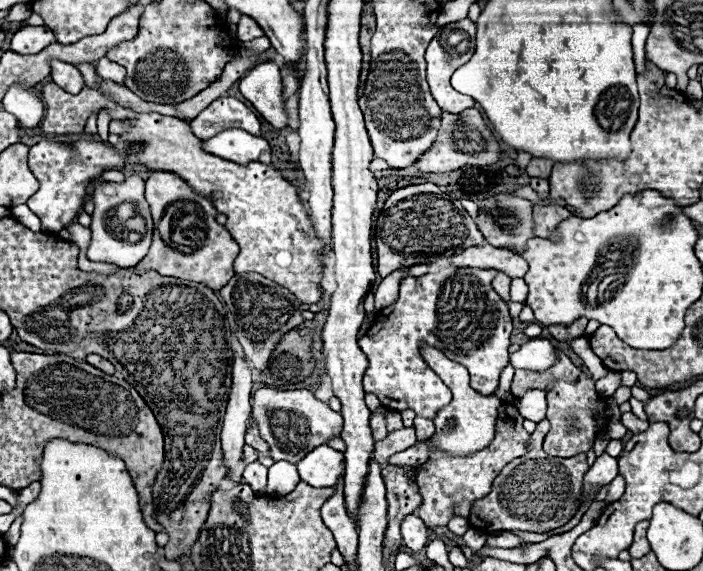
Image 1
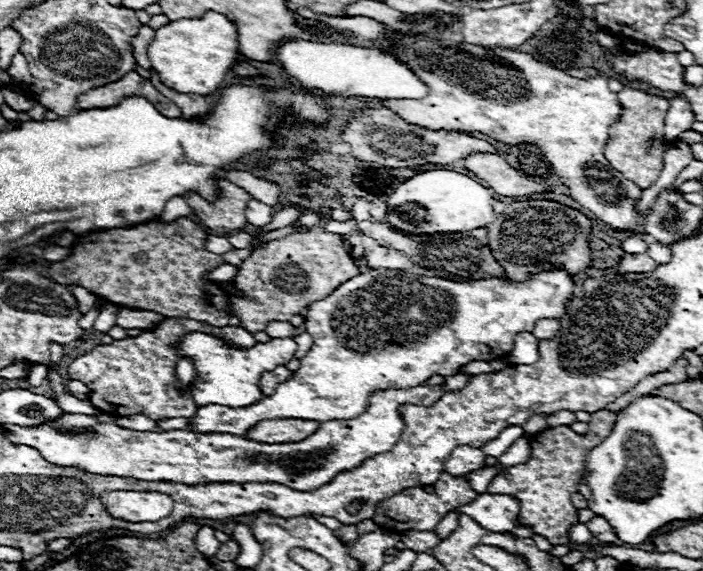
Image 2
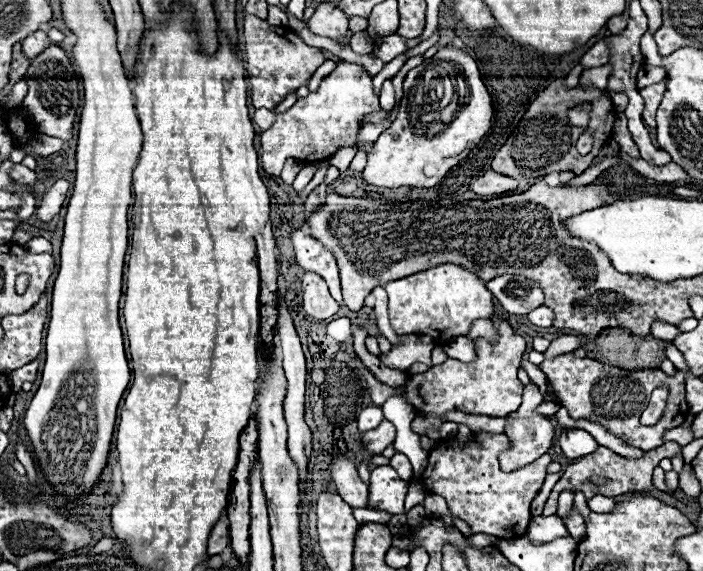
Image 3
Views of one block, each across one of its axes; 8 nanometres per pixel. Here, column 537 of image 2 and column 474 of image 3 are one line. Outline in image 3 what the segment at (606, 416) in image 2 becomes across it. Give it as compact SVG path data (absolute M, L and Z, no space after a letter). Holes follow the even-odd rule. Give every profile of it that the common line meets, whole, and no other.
M476 432L464 448L460 448L456 440L446 440L430 452L428 468L422 476L428 492L446 498L450 512L462 518L472 528L472 534L490 534L498 538L520 538L526 534L530 502L542 488L552 458L544 454L514 472L502 472L498 456L508 448L510 441L506 434Z

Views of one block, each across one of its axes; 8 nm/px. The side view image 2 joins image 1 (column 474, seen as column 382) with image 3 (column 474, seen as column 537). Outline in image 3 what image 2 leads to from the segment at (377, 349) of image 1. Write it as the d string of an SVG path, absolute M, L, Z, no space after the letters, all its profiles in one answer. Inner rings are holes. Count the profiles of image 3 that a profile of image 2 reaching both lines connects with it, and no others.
M440 264L424 272L416 272L406 278L388 282L384 288L390 298L390 324L396 330L396 334L418 332L444 344L456 336L466 336L474 320L490 320L494 316L494 302L492 294L486 290L486 284L480 282L476 274L456 264Z

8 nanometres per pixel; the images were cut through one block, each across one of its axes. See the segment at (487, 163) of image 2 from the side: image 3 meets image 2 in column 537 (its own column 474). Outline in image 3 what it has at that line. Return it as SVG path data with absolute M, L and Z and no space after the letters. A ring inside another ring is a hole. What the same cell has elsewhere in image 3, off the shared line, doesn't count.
M488 170L474 184L470 184L470 190L476 194L482 194L482 196L490 196L490 194L502 194L502 192L514 190L516 186L518 186L518 180L508 178L504 174L498 174L494 170Z

